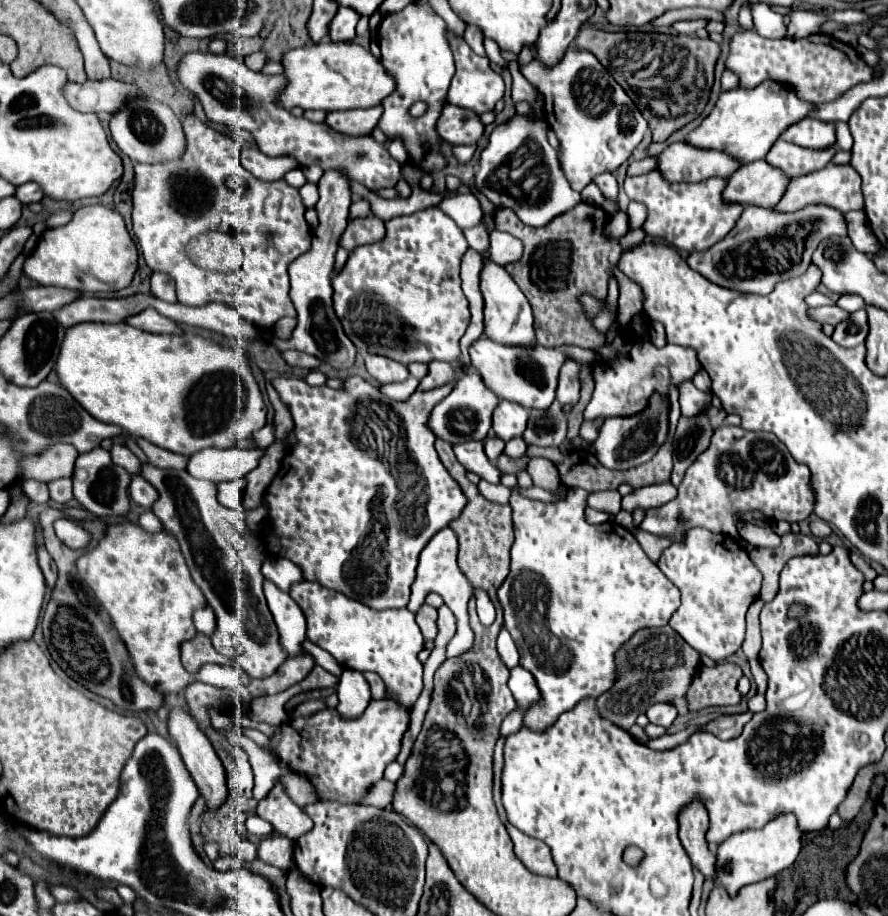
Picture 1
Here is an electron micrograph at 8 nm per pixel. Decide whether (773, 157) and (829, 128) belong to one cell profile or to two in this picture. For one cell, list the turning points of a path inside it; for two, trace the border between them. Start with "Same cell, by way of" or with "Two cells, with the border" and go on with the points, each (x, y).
Two cells, with the border (781, 138), (784, 141), (787, 141), (788, 143), (804, 147), (804, 149), (824, 150), (831, 149), (833, 146), (835, 146)

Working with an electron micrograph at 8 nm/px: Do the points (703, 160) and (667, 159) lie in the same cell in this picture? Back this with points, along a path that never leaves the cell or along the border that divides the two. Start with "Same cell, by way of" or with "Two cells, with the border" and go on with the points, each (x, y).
Same cell, by way of (685, 155)

